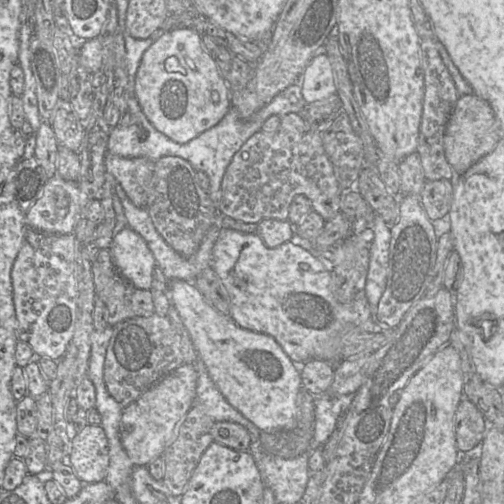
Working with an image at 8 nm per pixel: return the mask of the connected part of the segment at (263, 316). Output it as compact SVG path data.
M221 228L212 251L212 267L228 292L235 323L272 336L297 365L311 359L335 361L335 335L344 327L373 319L365 292L350 303L339 303L331 289L331 266L290 241L268 248L256 233Z

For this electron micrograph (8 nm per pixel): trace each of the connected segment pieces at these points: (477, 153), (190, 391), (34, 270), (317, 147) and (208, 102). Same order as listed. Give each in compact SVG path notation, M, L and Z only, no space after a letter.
M475 93L458 98L444 134L445 156L456 176L489 154L501 138L500 125L490 104Z
M184 363L160 379L138 399L123 407L120 438L123 448L135 466L148 466L173 441L179 424L195 402L197 371L195 364Z
M26 228L12 272L13 303L18 339L27 343L36 357L59 360L71 342L76 323L76 237L43 233Z
M288 113L280 117L281 123L275 133L262 130L256 132L233 156L222 180L220 214L253 224L264 219L287 220L294 197L305 195L312 202L314 211L325 221L331 220L341 211L345 191L339 185L333 165L325 152L322 134L312 130L298 113Z
M188 28L159 32L159 37L142 56L134 84L134 96L149 122L159 132L180 144L189 142L219 123L230 110L230 94L226 79L203 46L202 35Z

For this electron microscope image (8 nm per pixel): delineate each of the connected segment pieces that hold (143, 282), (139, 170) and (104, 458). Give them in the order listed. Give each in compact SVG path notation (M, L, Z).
M130 227L116 233L111 246L113 263L118 272L134 287L151 290L157 262L146 241Z
M106 154L105 167L108 176L121 185L135 206L146 207L155 161L144 157L124 158Z
M87 424L71 440L69 464L84 483L105 481L109 465L108 440L101 426Z

